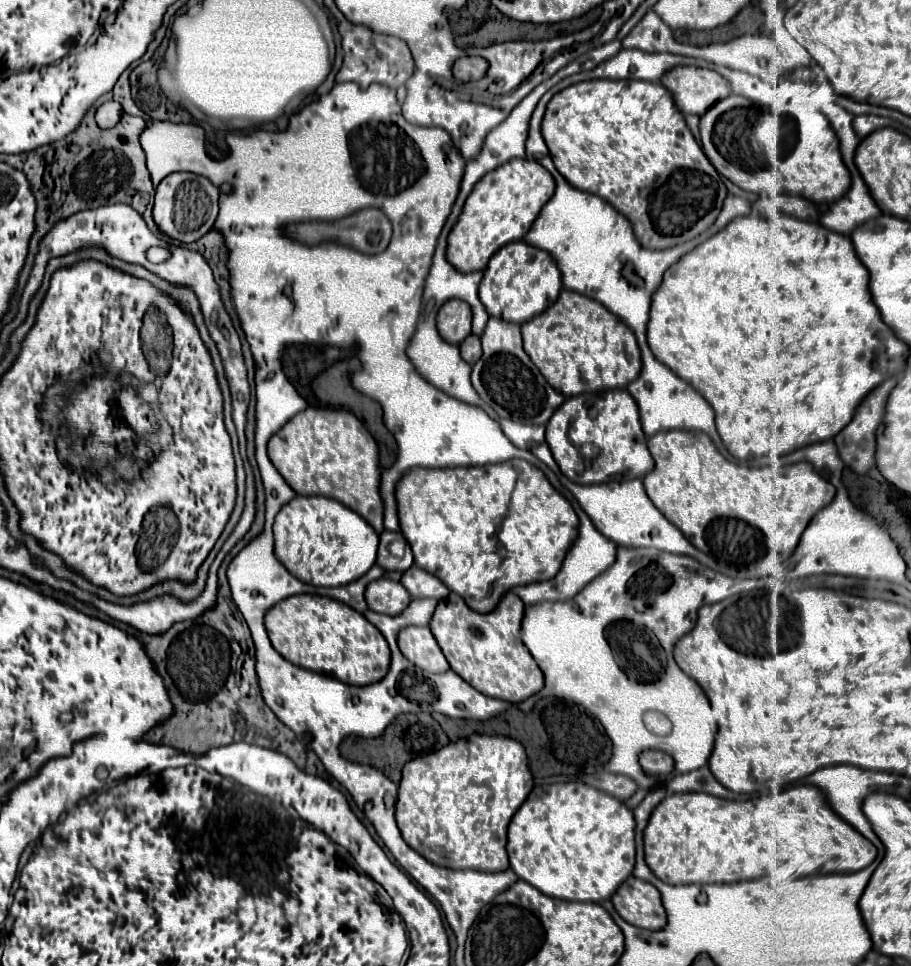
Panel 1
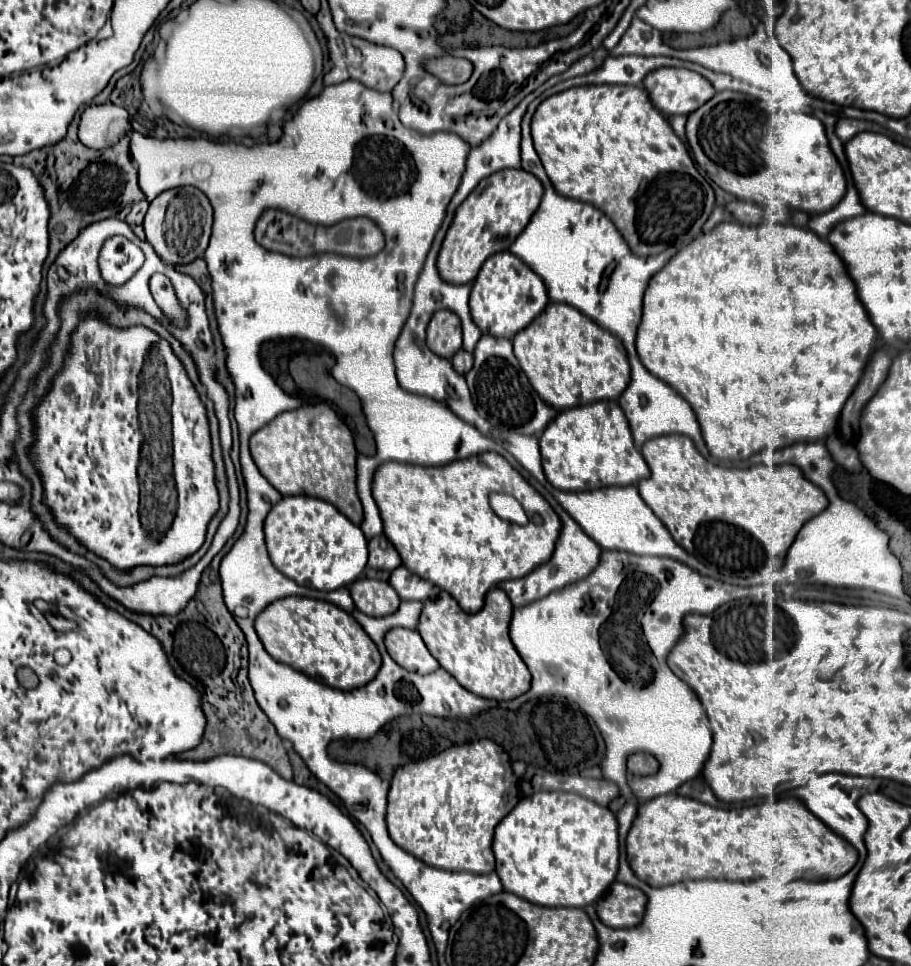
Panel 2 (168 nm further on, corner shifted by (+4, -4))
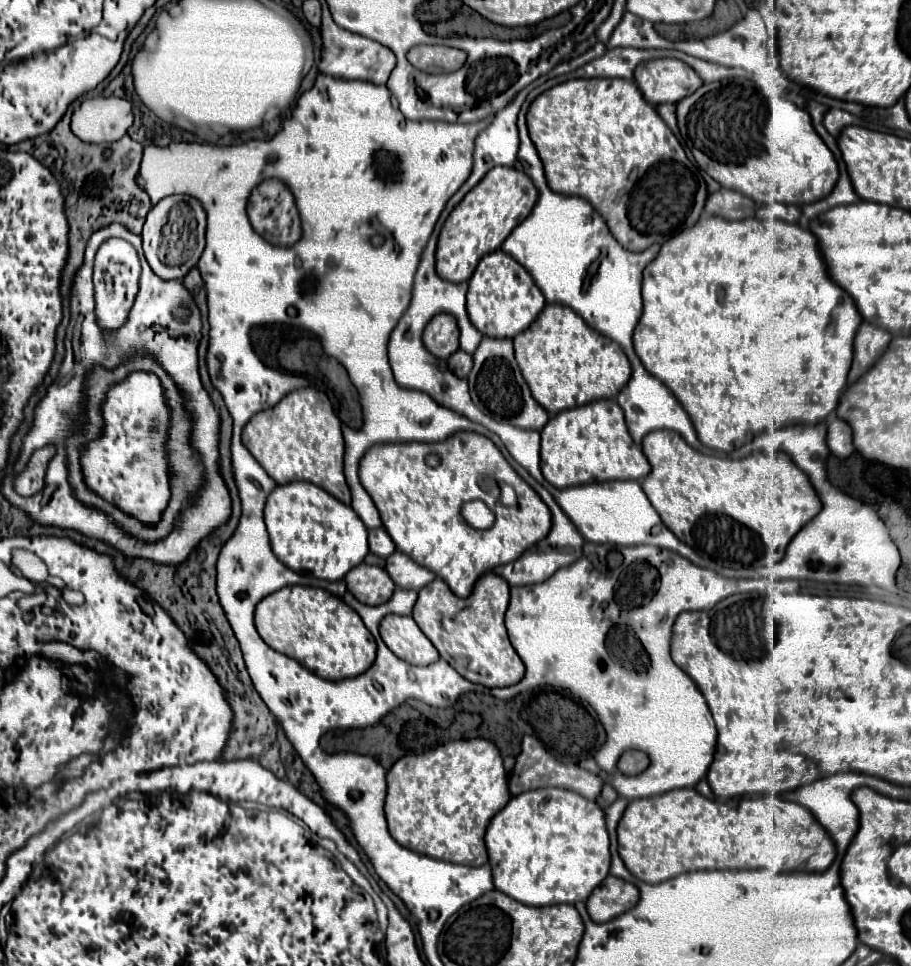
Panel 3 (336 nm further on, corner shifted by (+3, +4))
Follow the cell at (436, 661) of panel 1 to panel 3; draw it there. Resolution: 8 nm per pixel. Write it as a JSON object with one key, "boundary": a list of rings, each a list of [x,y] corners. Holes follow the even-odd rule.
{"boundary":[[[387,615],[381,621],[381,639],[403,661],[413,665],[429,665],[439,659],[433,643],[421,633],[409,615]]]}

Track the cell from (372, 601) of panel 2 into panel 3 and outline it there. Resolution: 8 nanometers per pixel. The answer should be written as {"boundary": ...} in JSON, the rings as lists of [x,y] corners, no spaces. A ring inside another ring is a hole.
{"boundary":[[[365,563],[357,565],[357,569],[351,569],[345,575],[345,583],[347,589],[365,605],[381,605],[395,591],[395,583],[385,573],[385,569]]]}

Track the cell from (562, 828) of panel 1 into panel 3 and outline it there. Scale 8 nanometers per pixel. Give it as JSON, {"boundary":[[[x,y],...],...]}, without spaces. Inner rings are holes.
{"boundary":[[[535,789],[513,797],[485,833],[493,885],[523,905],[547,907],[585,901],[609,875],[609,835],[605,813],[567,789]]]}

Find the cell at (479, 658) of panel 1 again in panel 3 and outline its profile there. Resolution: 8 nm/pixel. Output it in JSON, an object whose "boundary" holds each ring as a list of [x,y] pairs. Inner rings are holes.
{"boundary":[[[485,573],[475,583],[469,597],[461,599],[451,593],[443,579],[433,579],[425,589],[419,591],[419,599],[413,607],[411,617],[419,629],[429,637],[429,641],[439,651],[441,659],[449,661],[457,671],[485,687],[509,687],[523,679],[525,665],[509,643],[503,615],[509,603],[509,585],[503,577],[495,573]]]}

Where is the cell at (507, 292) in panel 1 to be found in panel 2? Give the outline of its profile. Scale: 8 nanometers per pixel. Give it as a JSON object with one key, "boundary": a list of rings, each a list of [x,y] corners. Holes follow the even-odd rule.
{"boundary":[[[500,251],[488,257],[472,285],[470,313],[482,333],[512,339],[520,329],[528,327],[532,319],[544,311],[548,301],[550,299],[542,277],[528,269],[528,265],[510,251]]]}

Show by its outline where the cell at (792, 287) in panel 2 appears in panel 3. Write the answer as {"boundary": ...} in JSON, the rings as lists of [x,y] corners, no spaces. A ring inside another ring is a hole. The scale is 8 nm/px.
{"boundary":[[[701,217],[693,227],[683,229],[681,233],[673,235],[661,245],[657,257],[643,271],[641,295],[643,295],[643,315],[633,335],[635,353],[639,355],[643,367],[653,377],[663,381],[663,385],[667,385],[669,391],[677,397],[681,407],[691,417],[697,437],[705,447],[717,451],[733,451],[751,441],[757,433],[765,429],[779,429],[795,423],[815,425],[817,421],[823,421],[831,411],[835,411],[851,367],[853,337],[857,327],[861,325],[861,315],[857,313],[853,299],[837,283],[829,279],[823,257],[817,249],[817,239],[809,229],[779,219],[751,217],[743,221],[725,221],[719,217]]]}

